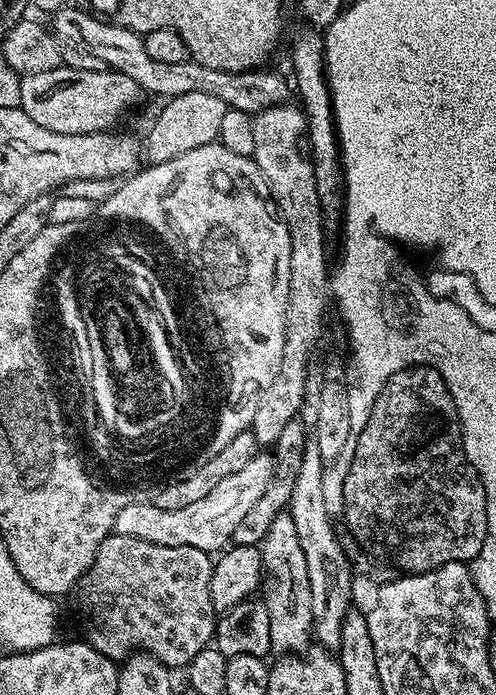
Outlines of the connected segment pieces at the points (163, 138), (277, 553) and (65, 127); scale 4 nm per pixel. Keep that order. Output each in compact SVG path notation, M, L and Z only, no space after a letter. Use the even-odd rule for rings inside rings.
M190 92L178 94L167 101L168 104L156 116L152 129L146 140L146 160L148 164L161 164L178 158L178 154L186 154L186 150L198 150L198 146L206 146L219 141L222 130L222 118L229 107L222 98L214 98L214 94Z
M287 510L280 512L264 543L259 545L264 560L268 596L263 597L266 610L270 610L270 646L276 654L300 654L313 643L312 611L310 610L310 578L306 575L306 554L298 542L294 518Z
M61 66L42 74L20 76L20 84L20 109L30 114L38 126L54 130L54 134L82 134L111 129L112 123L127 108L134 107L136 99L142 96L141 88L134 78L126 78L126 74L111 70L99 72Z

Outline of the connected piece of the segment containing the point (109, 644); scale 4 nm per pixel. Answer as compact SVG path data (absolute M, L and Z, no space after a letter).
M109 534L98 546L94 562L74 589L76 608L80 611L80 624L84 627L83 639L91 648L98 650L98 654L106 654L106 658L117 662L127 660L133 652L149 652L154 658L158 658L158 662L162 662L170 670L187 669L188 663L194 658L194 654L198 654L198 650L209 647L216 634L218 613L215 606L210 602L210 578L212 577L213 563L213 557L209 553L194 550L194 546L158 546L154 542L142 542L142 538Z

